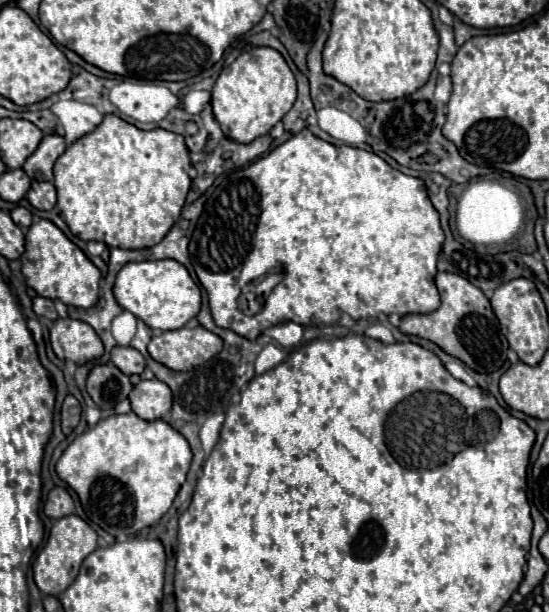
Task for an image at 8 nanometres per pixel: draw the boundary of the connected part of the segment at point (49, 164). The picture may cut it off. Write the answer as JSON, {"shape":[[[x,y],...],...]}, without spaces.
{"shape":[[[49,134],[41,140],[37,150],[25,160],[23,170],[35,182],[51,182],[53,180],[53,164],[67,150],[67,144],[61,136]]]}

